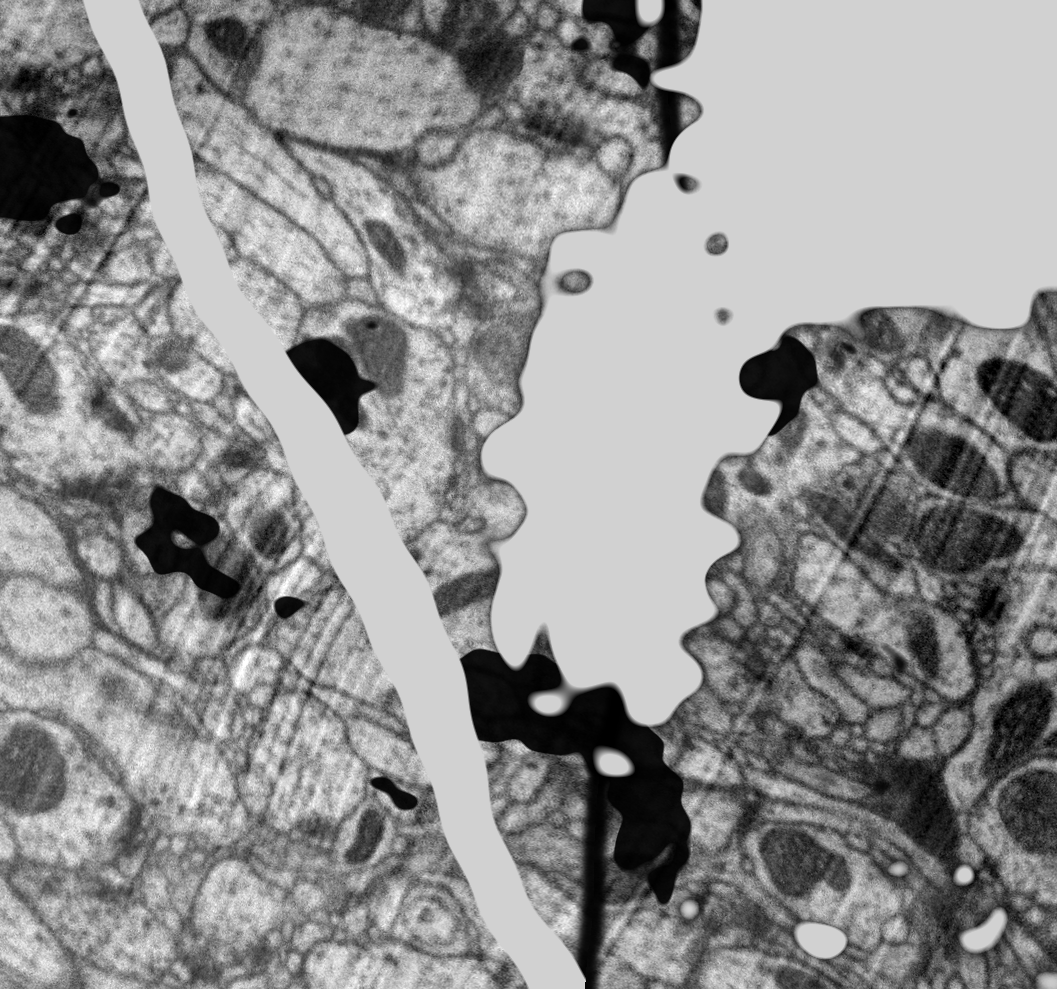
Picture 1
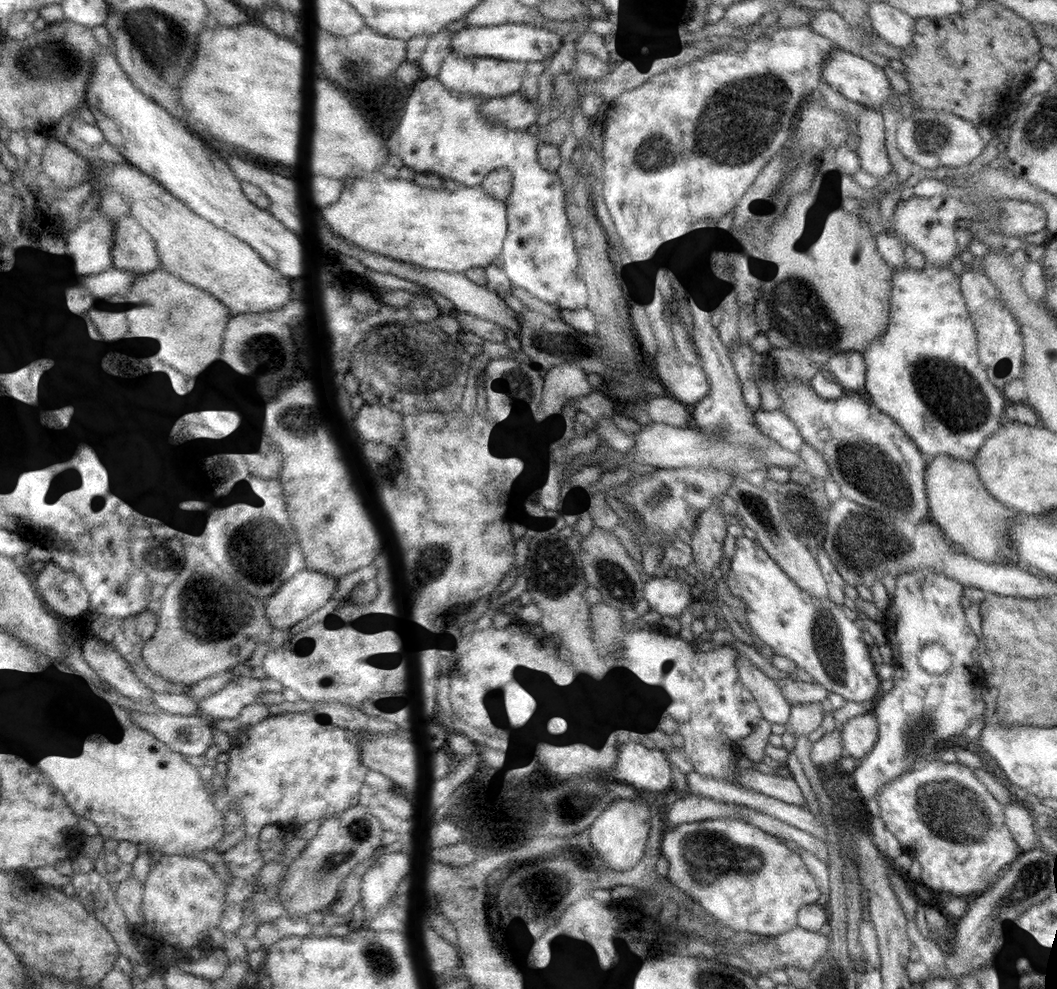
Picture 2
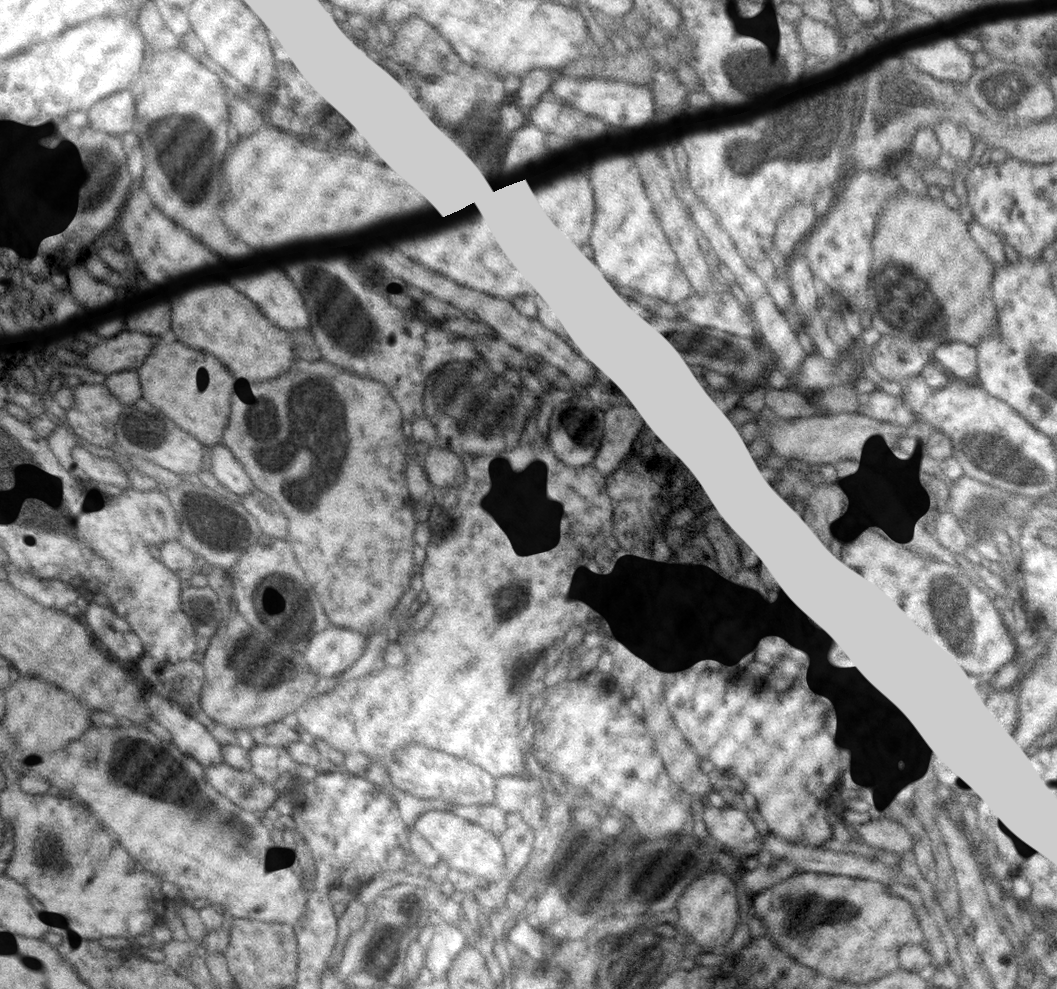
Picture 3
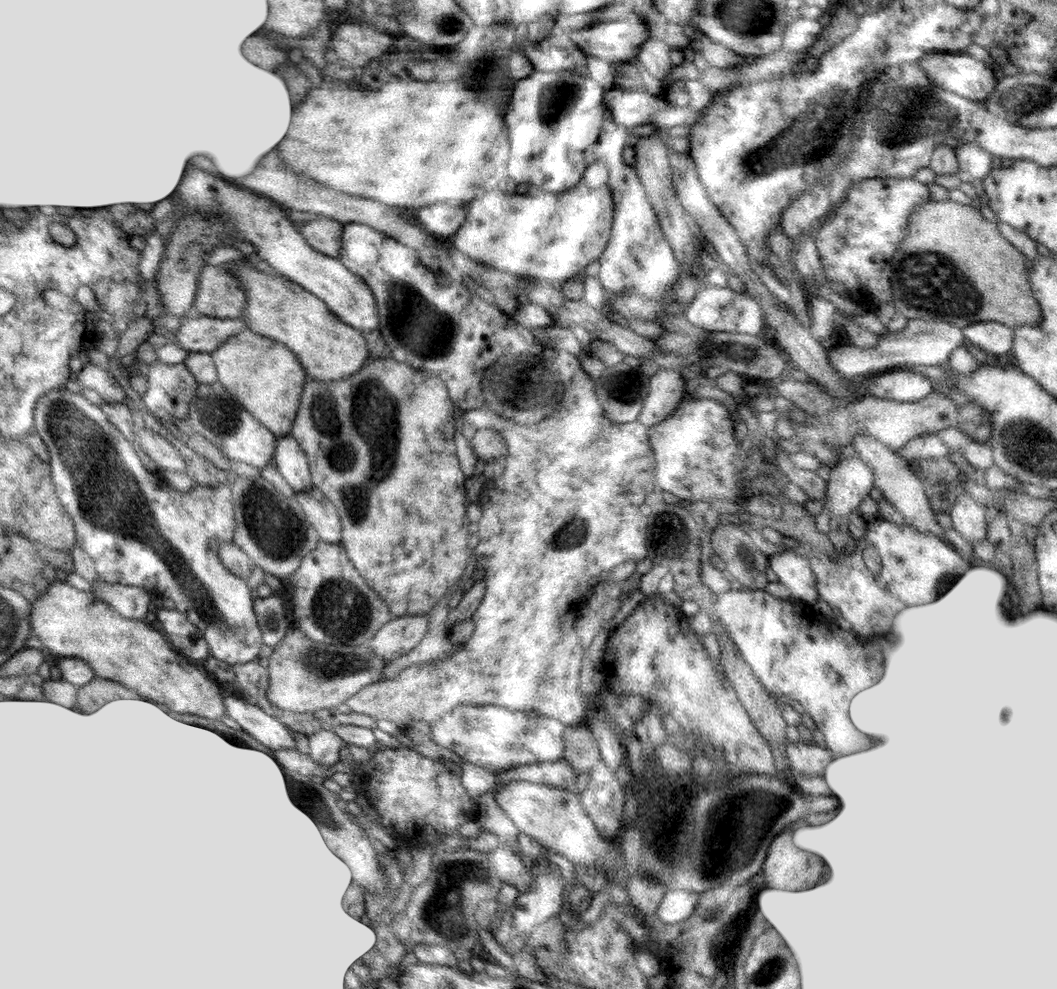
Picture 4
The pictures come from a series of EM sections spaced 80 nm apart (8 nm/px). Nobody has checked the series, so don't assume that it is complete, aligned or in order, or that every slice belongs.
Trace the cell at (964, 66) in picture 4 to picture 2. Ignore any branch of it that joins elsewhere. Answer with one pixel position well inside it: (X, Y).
(863, 83)

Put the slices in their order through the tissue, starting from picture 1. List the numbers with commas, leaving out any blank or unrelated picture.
1, 2, 3, 4

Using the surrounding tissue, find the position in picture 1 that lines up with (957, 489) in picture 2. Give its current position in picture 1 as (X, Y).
(1054, 486)

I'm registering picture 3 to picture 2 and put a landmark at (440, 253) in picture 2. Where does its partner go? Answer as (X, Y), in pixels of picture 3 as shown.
(487, 276)

